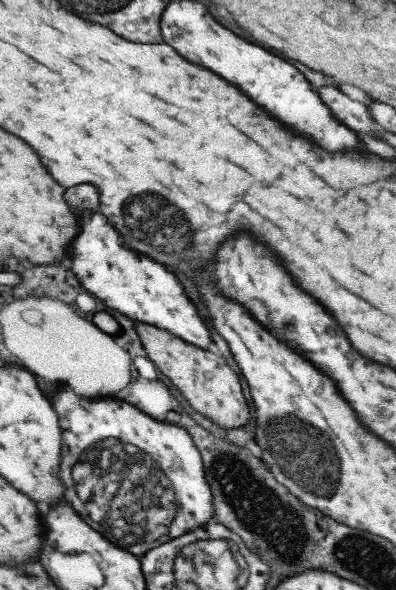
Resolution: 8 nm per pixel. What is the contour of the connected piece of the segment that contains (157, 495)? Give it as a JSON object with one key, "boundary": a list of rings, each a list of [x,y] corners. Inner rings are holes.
{"boundary":[[[68,384],[56,390],[52,404],[64,430],[60,478],[66,484],[65,497],[74,505],[80,518],[86,520],[94,530],[108,537],[118,547],[140,557],[166,541],[214,521],[214,496],[210,484],[206,482],[202,456],[192,436],[184,428],[162,424],[122,399],[94,402],[80,398]]]}

